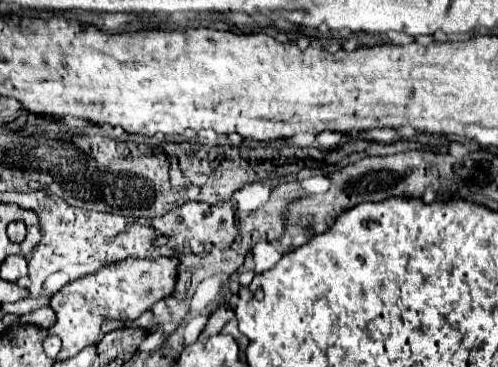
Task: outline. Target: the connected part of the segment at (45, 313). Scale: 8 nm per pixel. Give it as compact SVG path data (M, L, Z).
M41 307L33 313L27 313L21 317L21 323L37 323L39 327L49 327L51 321L55 321L55 313L51 311L51 307Z

